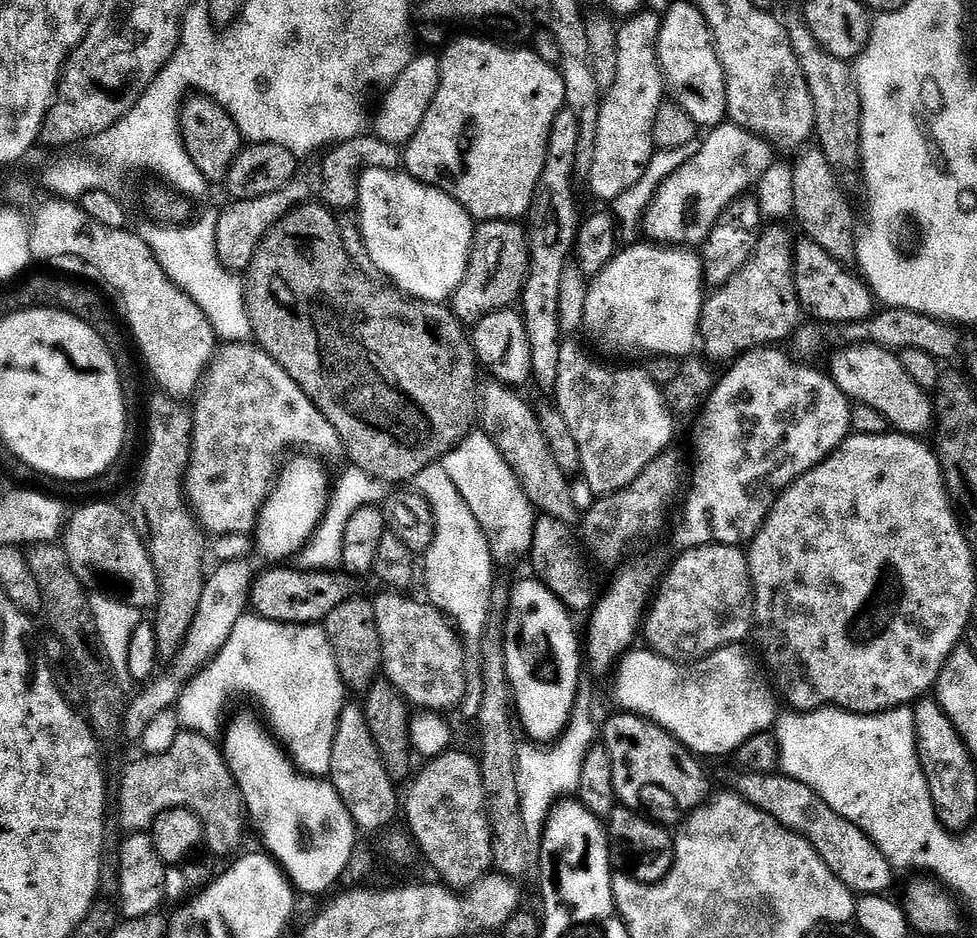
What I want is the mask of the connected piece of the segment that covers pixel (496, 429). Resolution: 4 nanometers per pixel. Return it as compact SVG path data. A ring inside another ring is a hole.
M499 382L487 383L481 383L478 388L479 427L494 442L510 470L514 470L533 506L545 516L572 522L576 516L572 492L568 489L568 480L564 477L551 446L544 444L544 432L540 429L540 420L536 417L535 410L516 393L519 391L515 387Z

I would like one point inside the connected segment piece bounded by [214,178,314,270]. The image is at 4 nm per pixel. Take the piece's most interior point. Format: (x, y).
(241, 226)

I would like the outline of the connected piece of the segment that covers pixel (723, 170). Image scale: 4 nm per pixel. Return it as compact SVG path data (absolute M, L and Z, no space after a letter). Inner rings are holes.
M734 123L716 125L704 135L694 156L659 185L644 214L642 232L653 243L701 245L710 230L711 218L721 214L730 201L741 195L742 182L750 187L755 185L773 164L773 145ZM700 219L704 222L698 222Z

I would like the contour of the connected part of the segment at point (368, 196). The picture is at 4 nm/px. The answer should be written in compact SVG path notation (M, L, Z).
M365 168L358 176L358 202L360 198L360 236L364 239L364 248L368 251L368 256L372 259L372 264L384 276L389 276L391 283L399 291L415 296L418 300L431 300L433 302L444 302L455 291L456 285L464 279L464 273L469 271L468 254L472 246L472 227L474 221L472 216L462 207L450 194L446 194L440 188L434 188L430 184L423 184L421 180L416 180L408 175L407 171L396 172L392 168Z

